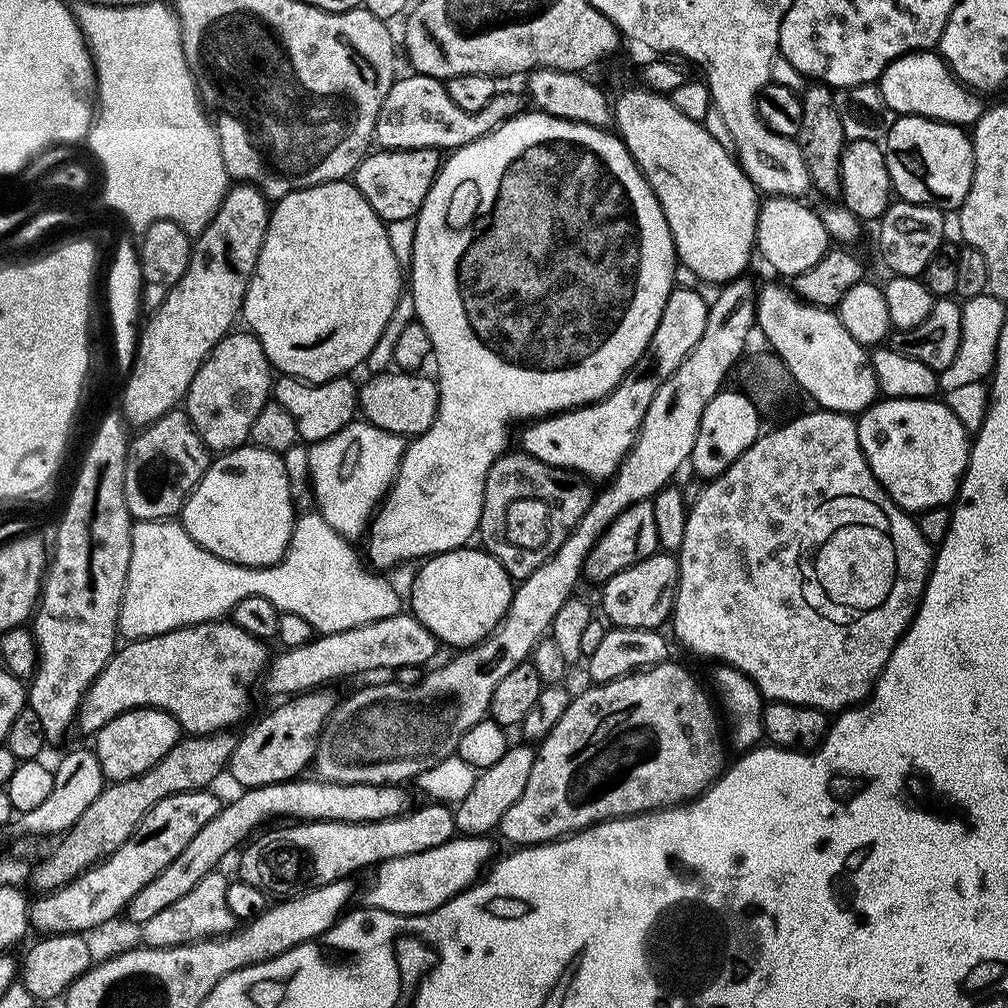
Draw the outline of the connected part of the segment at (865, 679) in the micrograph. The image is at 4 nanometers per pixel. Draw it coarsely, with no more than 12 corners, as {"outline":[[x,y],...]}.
{"outline":[[847,412],[691,501],[671,635],[864,703],[933,545]]}

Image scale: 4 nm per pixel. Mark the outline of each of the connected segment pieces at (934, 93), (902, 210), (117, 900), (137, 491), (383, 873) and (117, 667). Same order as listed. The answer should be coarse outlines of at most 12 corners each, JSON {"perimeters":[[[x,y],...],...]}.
{"perimeters":[[[935,51],[880,75],[901,116],[972,126],[986,111]],[[902,199],[878,221],[892,276],[923,277],[941,251],[939,208]],[[215,791],[162,798],[100,863],[28,905],[33,933],[119,917],[210,818]],[[187,412],[131,437],[124,471],[133,521],[172,520],[210,453]],[[488,836],[382,862],[363,903],[395,916],[432,912],[481,879]],[[231,619],[117,647],[75,727],[131,708],[235,729],[270,660]]]}

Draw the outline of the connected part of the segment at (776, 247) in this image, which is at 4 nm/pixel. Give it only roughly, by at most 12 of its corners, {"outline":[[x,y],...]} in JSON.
{"outline":[[790,196],[761,203],[755,251],[780,276],[828,253],[819,211]]}

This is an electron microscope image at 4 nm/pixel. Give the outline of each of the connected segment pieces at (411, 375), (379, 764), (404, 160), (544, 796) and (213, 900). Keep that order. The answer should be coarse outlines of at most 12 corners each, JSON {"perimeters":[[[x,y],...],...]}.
{"perimeters":[[[389,370],[358,388],[358,412],[395,436],[434,426],[440,385]],[[721,287],[616,475],[481,644],[341,699],[314,769],[403,785],[456,755],[549,635],[586,554],[691,461],[758,288]],[[372,150],[354,183],[381,220],[420,211],[441,153]],[[682,665],[575,693],[498,829],[549,844],[701,796],[717,705]],[[213,870],[140,925],[145,948],[223,936],[238,922]]]}

